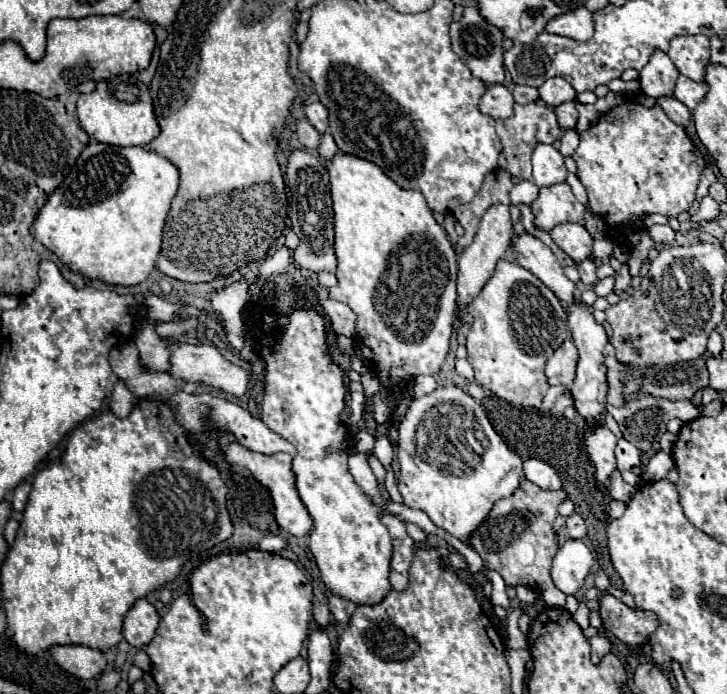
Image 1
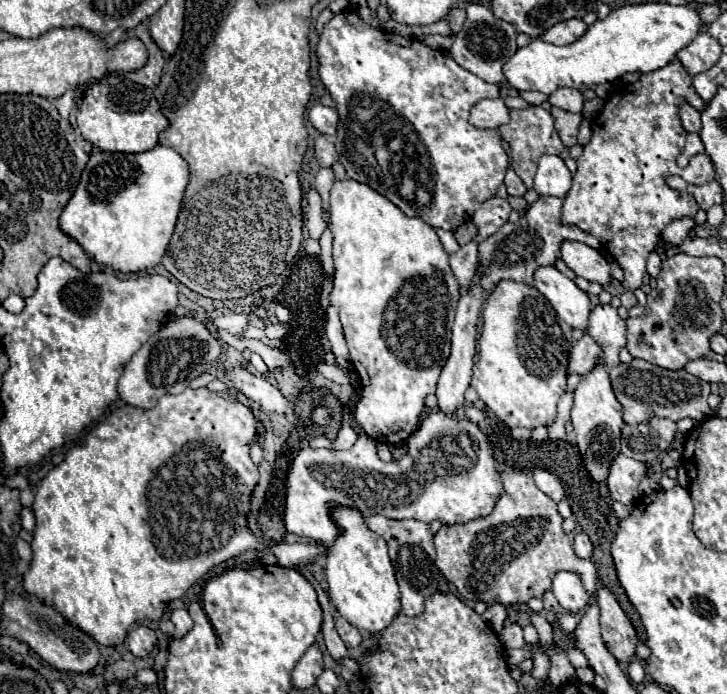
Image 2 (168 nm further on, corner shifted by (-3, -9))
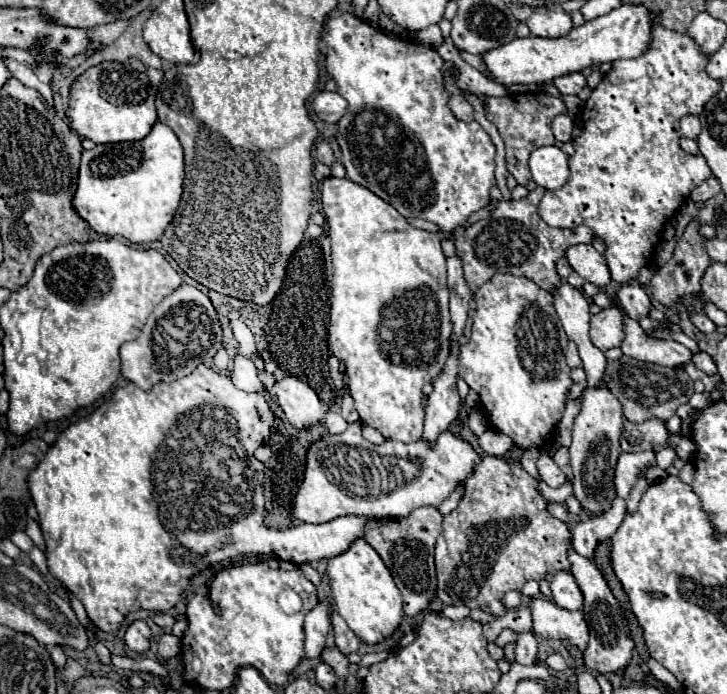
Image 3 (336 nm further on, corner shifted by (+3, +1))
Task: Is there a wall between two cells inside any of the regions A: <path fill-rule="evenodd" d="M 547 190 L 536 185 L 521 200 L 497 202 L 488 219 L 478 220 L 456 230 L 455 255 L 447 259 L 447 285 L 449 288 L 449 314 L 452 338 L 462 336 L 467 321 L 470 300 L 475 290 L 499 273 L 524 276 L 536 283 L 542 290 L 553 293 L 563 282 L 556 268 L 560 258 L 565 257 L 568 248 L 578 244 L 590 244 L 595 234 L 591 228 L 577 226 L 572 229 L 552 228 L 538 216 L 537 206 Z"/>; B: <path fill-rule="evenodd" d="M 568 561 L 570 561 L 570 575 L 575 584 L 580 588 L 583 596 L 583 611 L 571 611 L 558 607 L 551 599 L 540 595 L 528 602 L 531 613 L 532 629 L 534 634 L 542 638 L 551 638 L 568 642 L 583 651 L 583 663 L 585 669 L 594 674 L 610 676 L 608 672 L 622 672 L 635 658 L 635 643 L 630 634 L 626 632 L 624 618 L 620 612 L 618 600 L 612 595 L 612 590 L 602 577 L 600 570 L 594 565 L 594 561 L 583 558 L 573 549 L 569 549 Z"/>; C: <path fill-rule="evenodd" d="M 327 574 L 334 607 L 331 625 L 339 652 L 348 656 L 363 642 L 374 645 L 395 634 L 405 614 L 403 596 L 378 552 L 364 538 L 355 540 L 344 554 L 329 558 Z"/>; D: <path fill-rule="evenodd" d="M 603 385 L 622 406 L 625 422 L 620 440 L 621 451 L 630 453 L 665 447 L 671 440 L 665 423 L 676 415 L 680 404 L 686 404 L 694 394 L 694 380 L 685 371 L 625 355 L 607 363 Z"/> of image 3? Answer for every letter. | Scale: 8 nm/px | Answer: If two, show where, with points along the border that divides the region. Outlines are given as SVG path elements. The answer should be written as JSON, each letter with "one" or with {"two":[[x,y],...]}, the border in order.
{"A":{"two":[[455,255],[461,262],[462,275],[465,282],[474,291]]},"B":{"two":[[583,611],[582,614],[587,625],[588,639],[585,648],[582,650]]},"C":{"two":[[334,607],[349,629],[361,642]]},"D":{"two":[[625,421],[638,423],[646,419],[657,418],[664,423]]}}

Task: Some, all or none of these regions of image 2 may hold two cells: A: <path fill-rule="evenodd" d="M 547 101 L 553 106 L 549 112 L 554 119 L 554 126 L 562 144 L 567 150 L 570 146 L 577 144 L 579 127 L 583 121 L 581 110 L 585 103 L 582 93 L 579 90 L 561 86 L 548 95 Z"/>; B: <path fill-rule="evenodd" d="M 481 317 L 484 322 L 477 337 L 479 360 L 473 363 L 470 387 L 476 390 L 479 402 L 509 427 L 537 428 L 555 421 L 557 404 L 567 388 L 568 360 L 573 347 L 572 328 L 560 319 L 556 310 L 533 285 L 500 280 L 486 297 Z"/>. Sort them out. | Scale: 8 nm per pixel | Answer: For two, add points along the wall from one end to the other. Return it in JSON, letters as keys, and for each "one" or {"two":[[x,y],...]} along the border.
{"A":{"two":[[553,107],[556,106],[567,111],[580,113]]},"B":"one"}

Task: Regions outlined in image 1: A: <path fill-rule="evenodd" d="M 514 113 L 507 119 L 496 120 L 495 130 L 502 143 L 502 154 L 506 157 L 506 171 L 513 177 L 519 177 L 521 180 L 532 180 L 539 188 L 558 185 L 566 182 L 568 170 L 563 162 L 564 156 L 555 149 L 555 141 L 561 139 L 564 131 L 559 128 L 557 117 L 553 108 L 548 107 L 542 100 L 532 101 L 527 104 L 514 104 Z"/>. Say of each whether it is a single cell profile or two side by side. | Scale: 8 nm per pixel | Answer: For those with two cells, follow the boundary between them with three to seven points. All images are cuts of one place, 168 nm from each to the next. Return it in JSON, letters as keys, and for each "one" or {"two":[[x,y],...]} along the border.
{"A":{"two":[[552,144],[540,142],[532,151],[530,155],[532,179]]}}

